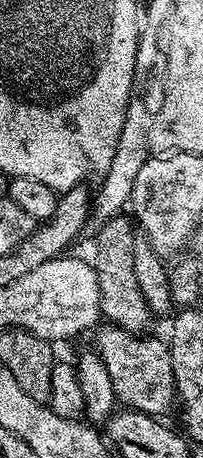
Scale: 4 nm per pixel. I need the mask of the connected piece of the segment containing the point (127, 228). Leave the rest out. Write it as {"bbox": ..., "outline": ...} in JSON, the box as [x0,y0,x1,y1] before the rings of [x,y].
{"bbox":[92,213,152,334],"outline":[[[123,213],[97,228],[98,237],[94,247],[92,264],[99,283],[100,309],[105,320],[113,326],[124,328],[134,334],[145,332],[152,320],[152,312],[139,291],[135,273],[136,223],[129,214]]]}

